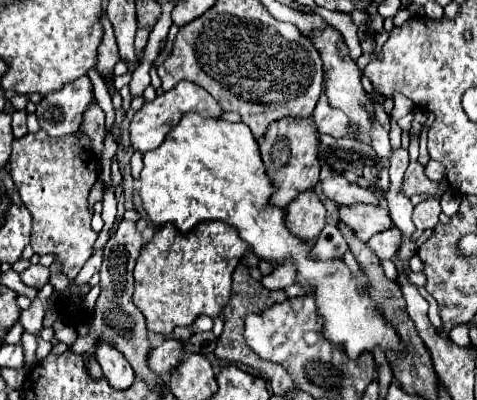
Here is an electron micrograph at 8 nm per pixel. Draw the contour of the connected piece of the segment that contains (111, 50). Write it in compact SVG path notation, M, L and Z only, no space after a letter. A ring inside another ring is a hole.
M102 16L102 26L104 26L104 38L102 38L102 44L98 48L96 68L100 70L102 76L110 76L112 70L114 70L114 64L120 60L120 54L118 54L118 46L116 46L112 24L110 24L110 20L106 16Z

